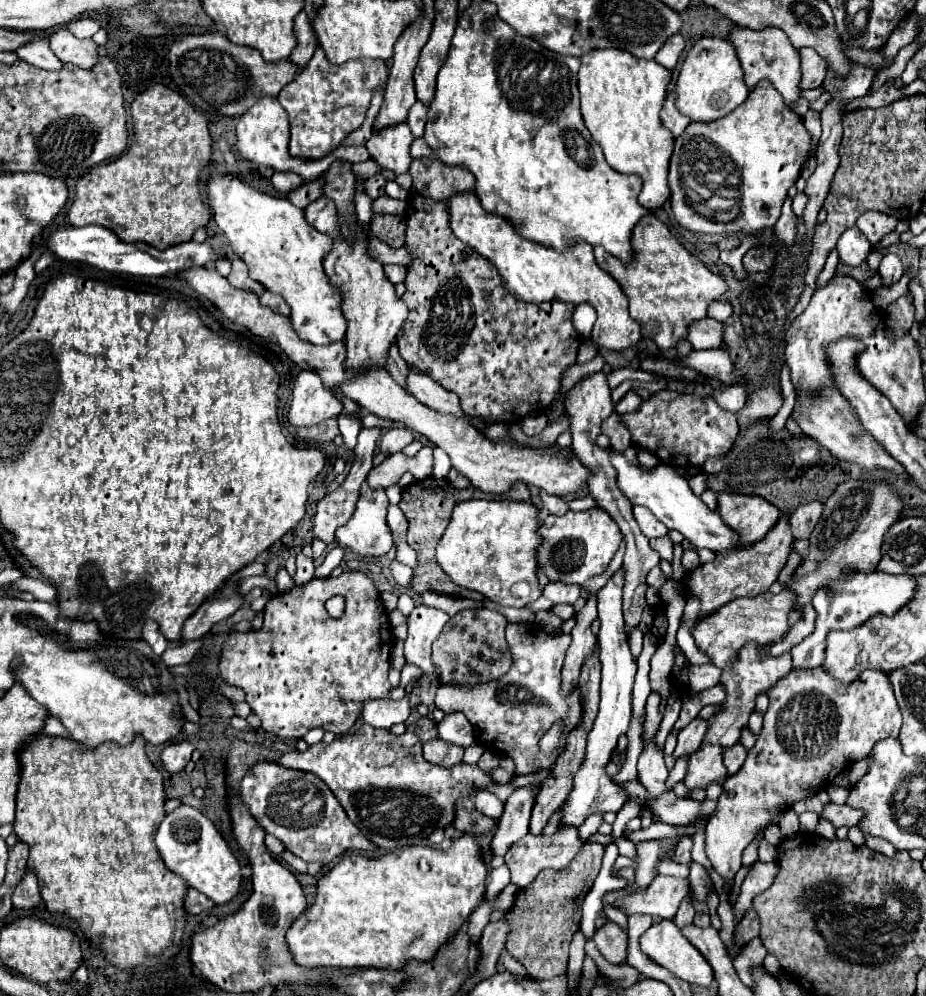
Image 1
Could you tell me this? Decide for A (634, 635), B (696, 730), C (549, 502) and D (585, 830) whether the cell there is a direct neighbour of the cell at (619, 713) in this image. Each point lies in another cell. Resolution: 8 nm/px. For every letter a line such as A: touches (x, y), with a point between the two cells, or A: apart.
A: touches (629, 647)
B: apart
C: apart
D: touches (588, 816)

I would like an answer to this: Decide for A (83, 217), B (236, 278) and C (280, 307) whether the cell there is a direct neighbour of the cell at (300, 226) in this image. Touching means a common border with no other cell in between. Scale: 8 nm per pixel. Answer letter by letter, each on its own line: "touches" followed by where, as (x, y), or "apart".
A: touches (208, 205)
B: touches (248, 272)
C: touches (282, 297)

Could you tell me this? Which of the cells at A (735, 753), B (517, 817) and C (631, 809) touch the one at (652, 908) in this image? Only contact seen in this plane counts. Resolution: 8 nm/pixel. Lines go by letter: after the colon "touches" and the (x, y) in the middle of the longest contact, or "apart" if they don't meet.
A: apart
B: apart
C: apart

